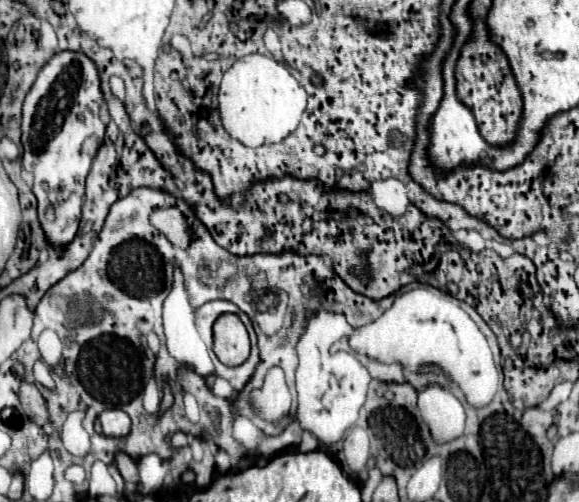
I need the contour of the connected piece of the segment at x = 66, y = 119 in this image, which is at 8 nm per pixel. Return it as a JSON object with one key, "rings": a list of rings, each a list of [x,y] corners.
{"rings":[[[57,52],[51,56],[23,102],[23,168],[35,178],[37,216],[47,242],[57,252],[67,248],[79,228],[85,178],[105,134],[105,124],[99,118],[101,104],[97,66],[81,52]]]}

